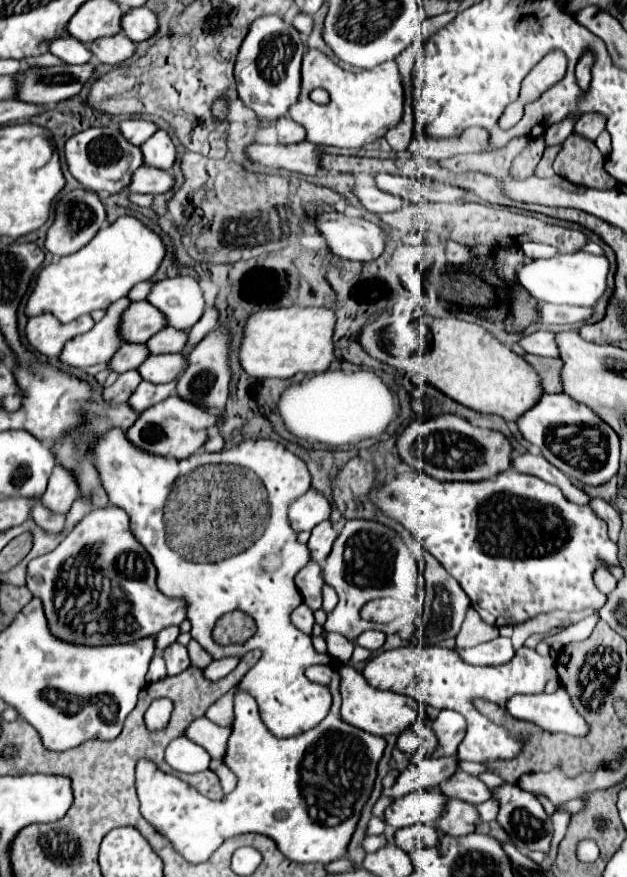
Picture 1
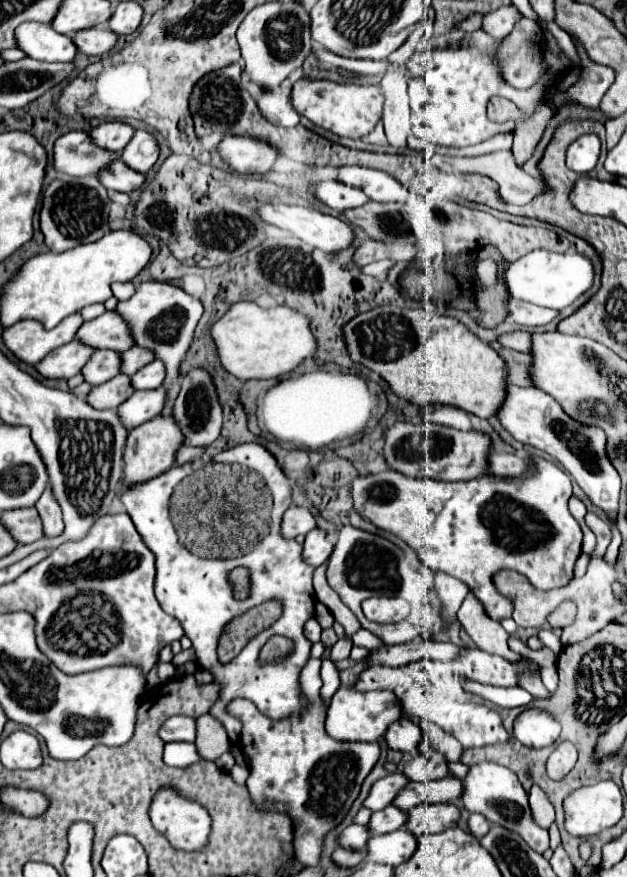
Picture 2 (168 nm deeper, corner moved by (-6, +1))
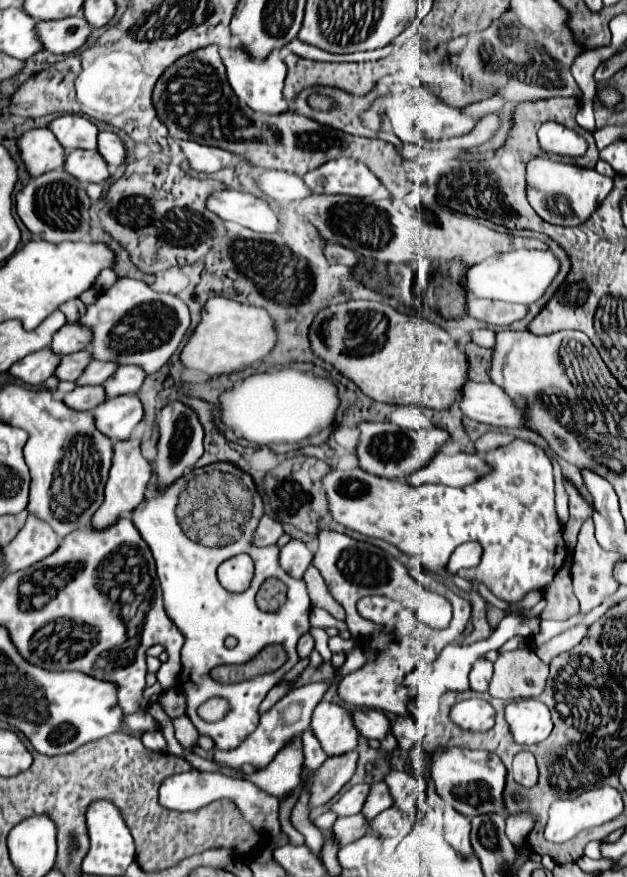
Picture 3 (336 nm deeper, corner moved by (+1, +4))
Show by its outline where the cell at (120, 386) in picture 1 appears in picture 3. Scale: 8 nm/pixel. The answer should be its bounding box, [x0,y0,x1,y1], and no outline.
[63,387,103,411]

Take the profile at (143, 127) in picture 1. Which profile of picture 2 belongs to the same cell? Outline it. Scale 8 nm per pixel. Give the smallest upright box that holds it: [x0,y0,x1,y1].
[90,122,136,150]

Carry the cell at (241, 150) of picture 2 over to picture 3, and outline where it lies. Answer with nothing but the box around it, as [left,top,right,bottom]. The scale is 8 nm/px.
[179,141,239,173]

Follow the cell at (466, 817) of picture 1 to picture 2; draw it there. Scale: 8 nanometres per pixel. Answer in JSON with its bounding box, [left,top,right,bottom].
[406,804,460,834]

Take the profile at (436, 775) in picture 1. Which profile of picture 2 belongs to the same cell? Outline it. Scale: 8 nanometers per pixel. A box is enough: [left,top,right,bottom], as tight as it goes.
[364,772,408,812]

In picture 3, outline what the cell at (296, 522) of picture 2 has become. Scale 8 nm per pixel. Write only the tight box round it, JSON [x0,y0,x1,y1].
[251,515,283,547]

